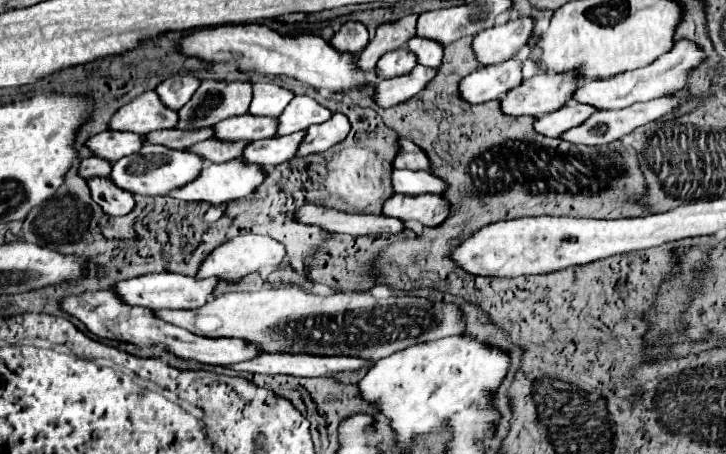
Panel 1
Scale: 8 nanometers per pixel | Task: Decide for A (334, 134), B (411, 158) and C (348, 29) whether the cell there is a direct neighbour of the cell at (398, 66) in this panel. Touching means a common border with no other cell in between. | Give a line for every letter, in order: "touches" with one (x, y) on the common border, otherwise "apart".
A: apart
B: apart
C: apart

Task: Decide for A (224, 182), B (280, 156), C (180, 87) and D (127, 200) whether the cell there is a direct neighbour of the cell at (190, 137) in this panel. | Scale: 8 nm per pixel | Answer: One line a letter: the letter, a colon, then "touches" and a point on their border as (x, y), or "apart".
A: apart
B: apart
C: apart
D: apart

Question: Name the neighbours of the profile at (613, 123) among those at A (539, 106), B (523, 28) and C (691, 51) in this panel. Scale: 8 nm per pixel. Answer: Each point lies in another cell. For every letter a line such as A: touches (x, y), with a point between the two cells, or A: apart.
A: apart
B: apart
C: touches (640, 101)

